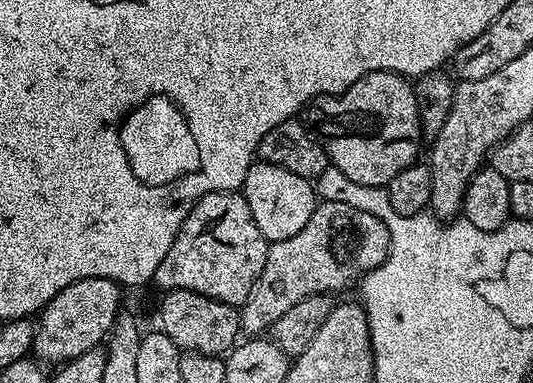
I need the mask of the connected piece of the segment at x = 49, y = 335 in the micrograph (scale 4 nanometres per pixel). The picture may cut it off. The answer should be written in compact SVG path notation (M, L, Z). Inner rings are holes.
M107 278L76 280L76 284L68 284L68 288L61 290L37 315L34 328L33 357L46 364L49 362L65 364L76 356L84 356L84 352L101 347L107 341L110 331L113 330L114 324L120 316L118 301L122 298L121 293L123 294L123 291L118 283Z

